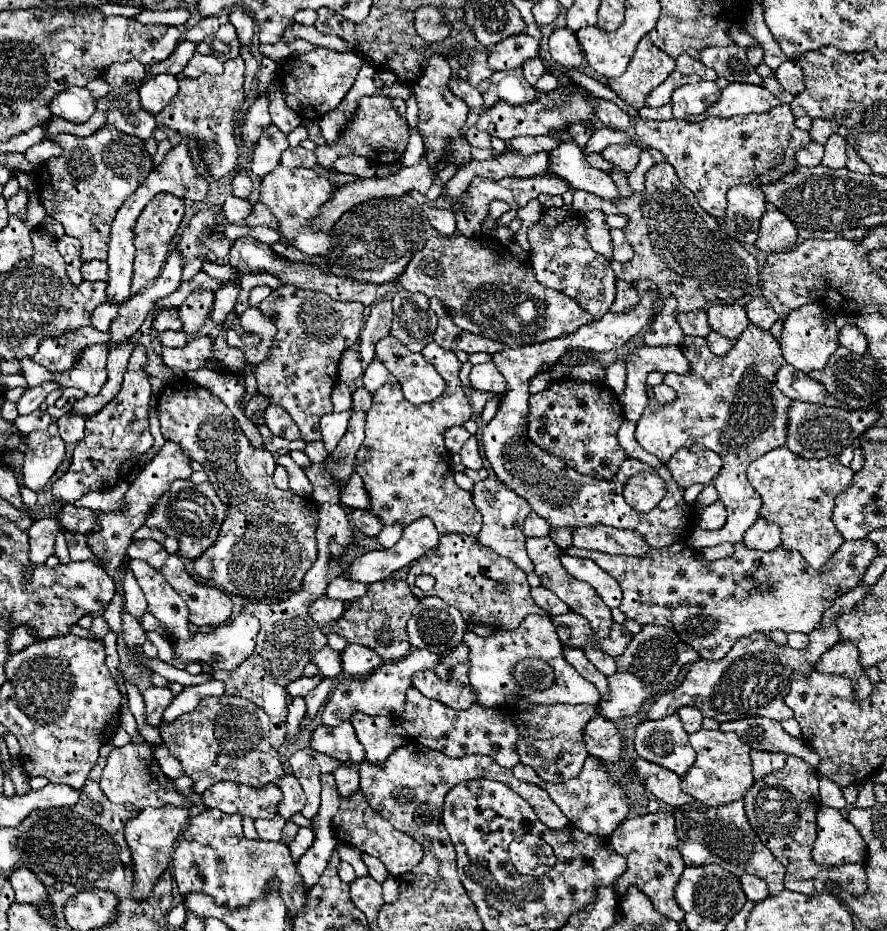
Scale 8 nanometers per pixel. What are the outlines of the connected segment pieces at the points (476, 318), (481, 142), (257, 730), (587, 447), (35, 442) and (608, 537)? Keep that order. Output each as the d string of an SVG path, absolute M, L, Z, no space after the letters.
M467 236L431 237L423 250L417 252L411 262L407 264L405 272L397 278L397 284L405 290L411 292L423 292L427 298L439 298L453 318L453 322L473 334L483 334L491 340L497 340L501 344L535 344L535 342L547 342L553 338L559 338L561 334L571 334L583 324L591 322L591 316L575 304L573 298L545 288L535 280L533 268L529 264L519 262L515 256L507 252L503 244L497 240L491 240L489 236L477 236L477 238L467 238Z
M477 126L471 128L471 130L467 130L467 132L465 132L465 138L467 138L467 142L469 142L471 146L477 146L477 148L491 148L491 136L489 136L489 132L479 130Z
M239 696L203 698L199 706L173 722L159 724L161 740L191 776L197 794L221 780L247 786L265 786L285 774L279 752L269 744L269 716L251 700Z
M561 379L543 392L529 398L529 438L543 450L561 456L581 474L595 478L613 478L623 460L625 450L617 442L617 430L623 422L621 404L613 390L601 382L578 382Z
M57 424L47 432L31 432L27 436L27 450L23 462L25 486L39 492L65 460L65 442L59 436Z
M577 526L573 528L573 544L585 550L627 556L645 556L649 550L649 544L637 532L615 530L609 526Z

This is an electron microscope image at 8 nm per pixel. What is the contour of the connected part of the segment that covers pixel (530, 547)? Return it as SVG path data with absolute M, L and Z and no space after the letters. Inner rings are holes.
M547 536L547 538L527 538L527 554L529 554L529 558L531 558L533 564L535 564L535 574L539 576L541 586L547 588L547 590L551 590L551 592L555 592L563 602L569 604L569 608L571 608L573 612L583 614L583 616L591 622L591 626L593 626L593 630L595 630L595 638L605 638L605 636L609 634L611 624L613 624L613 620L611 620L611 610L603 604L603 600L597 596L597 592L595 592L589 584L579 582L577 578L573 578L573 576L561 566L561 560L559 560L561 550L559 550L559 546L557 546L549 536Z

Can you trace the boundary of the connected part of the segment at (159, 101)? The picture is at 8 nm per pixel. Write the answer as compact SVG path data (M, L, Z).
M167 74L153 76L139 88L141 108L147 110L149 114L159 114L171 102L175 92L177 92L175 76L167 76Z

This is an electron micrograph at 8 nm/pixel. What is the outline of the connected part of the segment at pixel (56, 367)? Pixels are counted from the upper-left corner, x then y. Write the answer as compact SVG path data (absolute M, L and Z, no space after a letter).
M85 326L73 332L67 332L59 338L45 338L39 344L33 362L45 366L51 372L69 370L77 362L77 354L89 344L107 344L111 340L111 332L99 332L97 328Z

